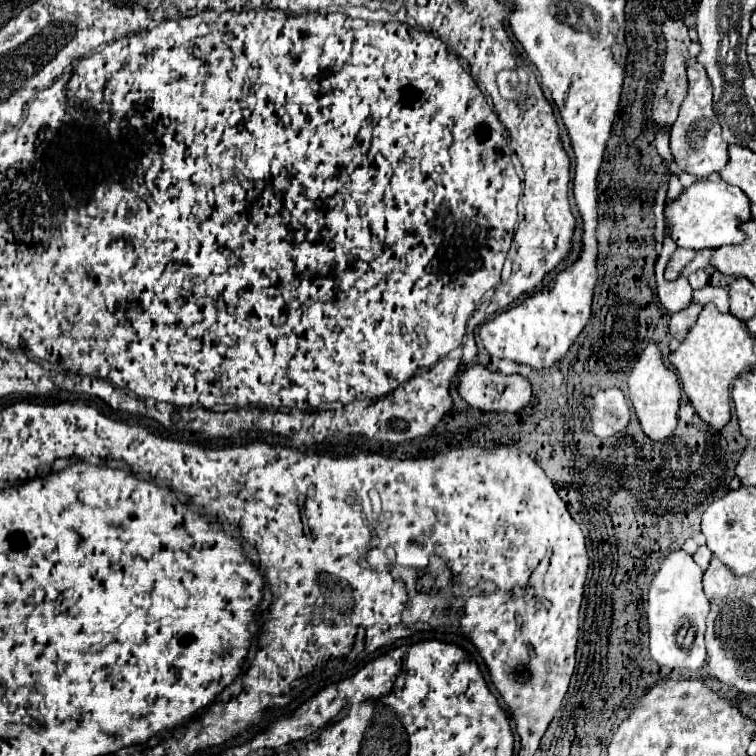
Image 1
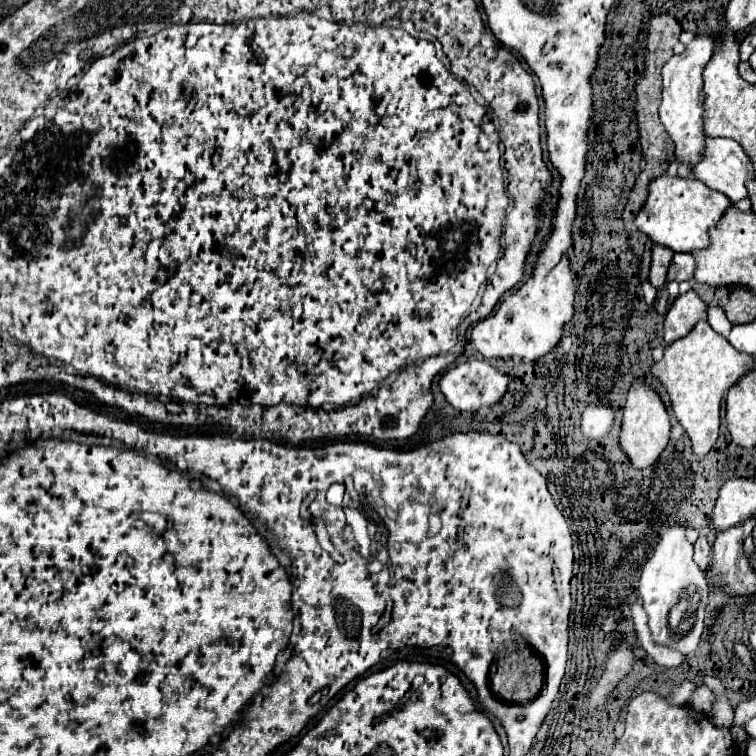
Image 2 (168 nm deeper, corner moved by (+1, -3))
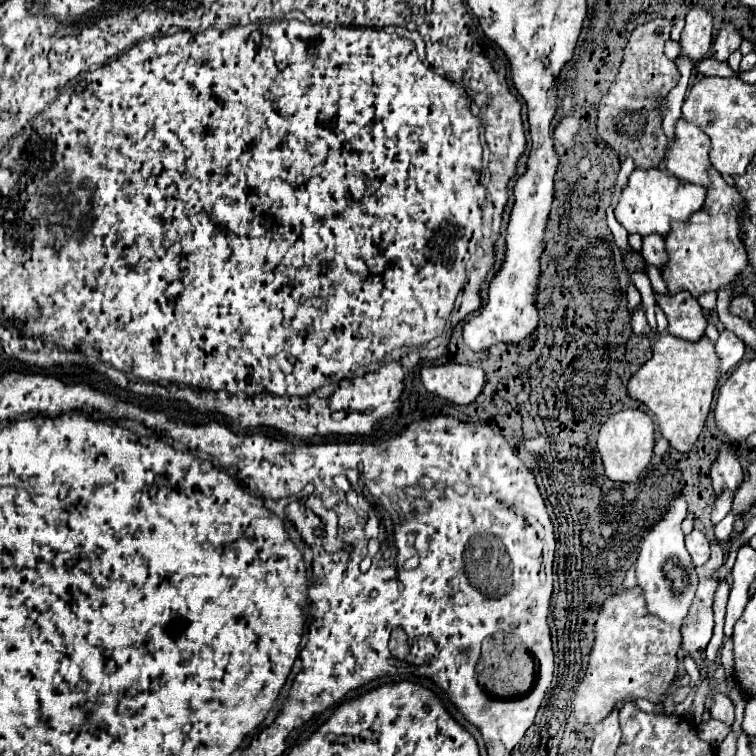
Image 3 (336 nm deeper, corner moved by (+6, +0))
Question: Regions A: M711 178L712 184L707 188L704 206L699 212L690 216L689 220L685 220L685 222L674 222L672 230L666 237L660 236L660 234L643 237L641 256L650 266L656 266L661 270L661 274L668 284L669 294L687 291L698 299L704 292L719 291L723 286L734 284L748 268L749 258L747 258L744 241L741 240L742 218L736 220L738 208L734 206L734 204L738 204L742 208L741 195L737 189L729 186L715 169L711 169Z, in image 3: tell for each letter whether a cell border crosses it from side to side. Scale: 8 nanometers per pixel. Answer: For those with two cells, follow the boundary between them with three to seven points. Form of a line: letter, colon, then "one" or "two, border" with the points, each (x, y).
A: two, border (665, 237), (664, 243), (668, 258), (667, 262), (660, 269)

